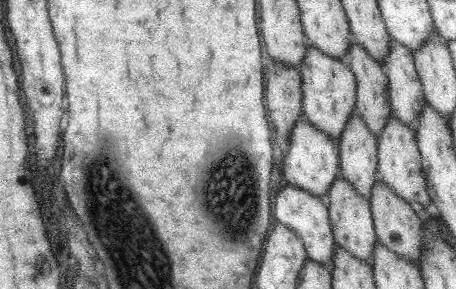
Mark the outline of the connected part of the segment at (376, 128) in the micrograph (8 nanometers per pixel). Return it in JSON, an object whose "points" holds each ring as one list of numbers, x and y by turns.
{"points":[[357,42,349,44,346,58,356,81,356,102,353,113,357,114,366,128,378,137,386,119,391,115,387,76,382,63,368,55]]}

